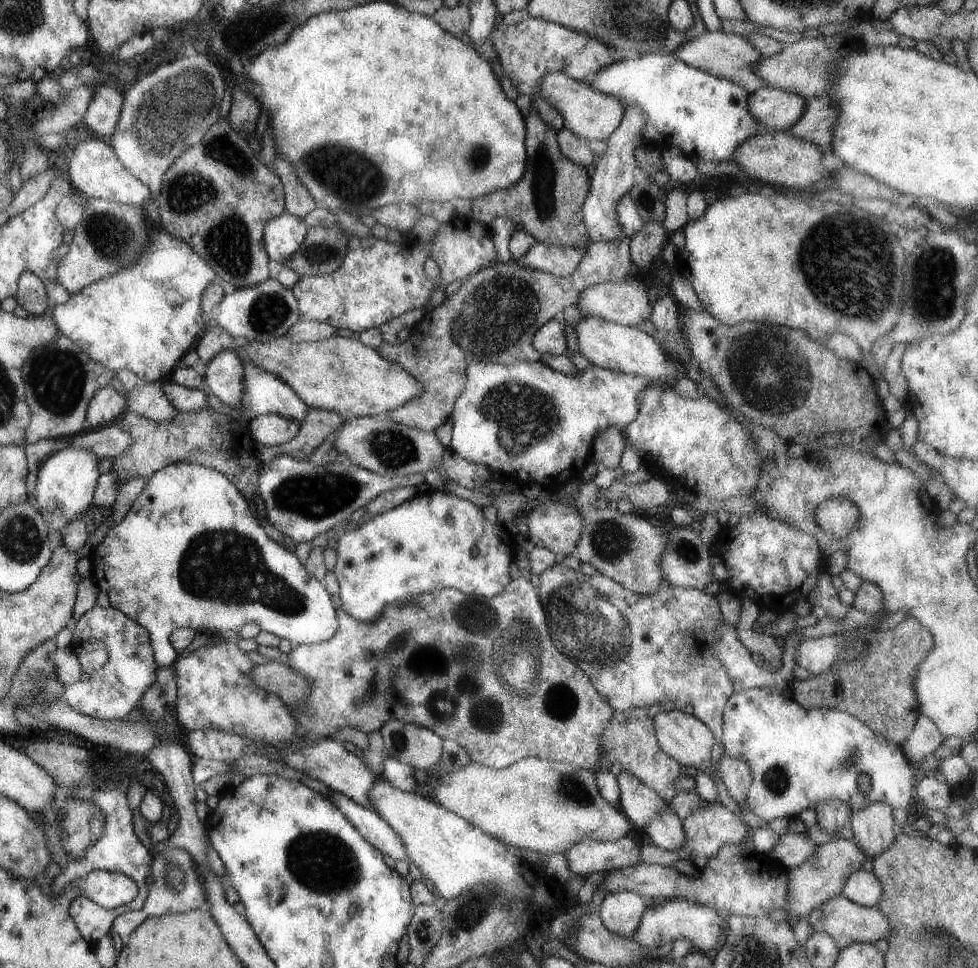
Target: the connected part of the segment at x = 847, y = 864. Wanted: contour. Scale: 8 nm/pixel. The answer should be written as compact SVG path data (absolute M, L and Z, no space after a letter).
M839 838L826 844L816 845L816 850L810 854L800 866L788 870L787 880L789 897L783 909L788 912L789 922L806 918L813 908L820 907L829 898L841 894L843 882L854 872L868 866L868 857L860 851L852 839Z

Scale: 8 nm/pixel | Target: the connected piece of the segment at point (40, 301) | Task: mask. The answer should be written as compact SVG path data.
M32 271L23 272L17 282L17 304L29 315L45 315L50 308L45 284Z

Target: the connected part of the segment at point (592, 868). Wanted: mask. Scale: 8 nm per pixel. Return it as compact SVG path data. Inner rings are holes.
M632 835L613 841L584 839L565 852L574 876L610 872L641 862L641 846Z

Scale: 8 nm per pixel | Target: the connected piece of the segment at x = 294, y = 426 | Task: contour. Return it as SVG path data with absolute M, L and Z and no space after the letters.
M277 414L258 415L250 420L248 427L257 443L280 446L297 435L301 422Z

